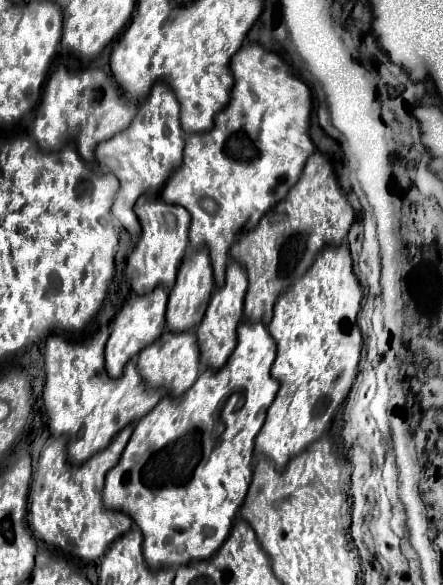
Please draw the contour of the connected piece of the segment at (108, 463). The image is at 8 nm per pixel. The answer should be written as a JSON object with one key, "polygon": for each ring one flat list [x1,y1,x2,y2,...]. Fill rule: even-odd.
{"polygon":[[127,426,117,434,117,438,99,454,91,456,83,466,73,466,67,462,65,452,65,438,57,438,53,444,49,444,39,458,31,492,29,492,29,510,31,510,31,528,51,546,61,548,69,554,75,554,83,560,95,562,103,558,107,548,123,536,133,520,123,514,103,508,101,492,105,486,105,474,119,462,125,444,133,432,133,426]]}

